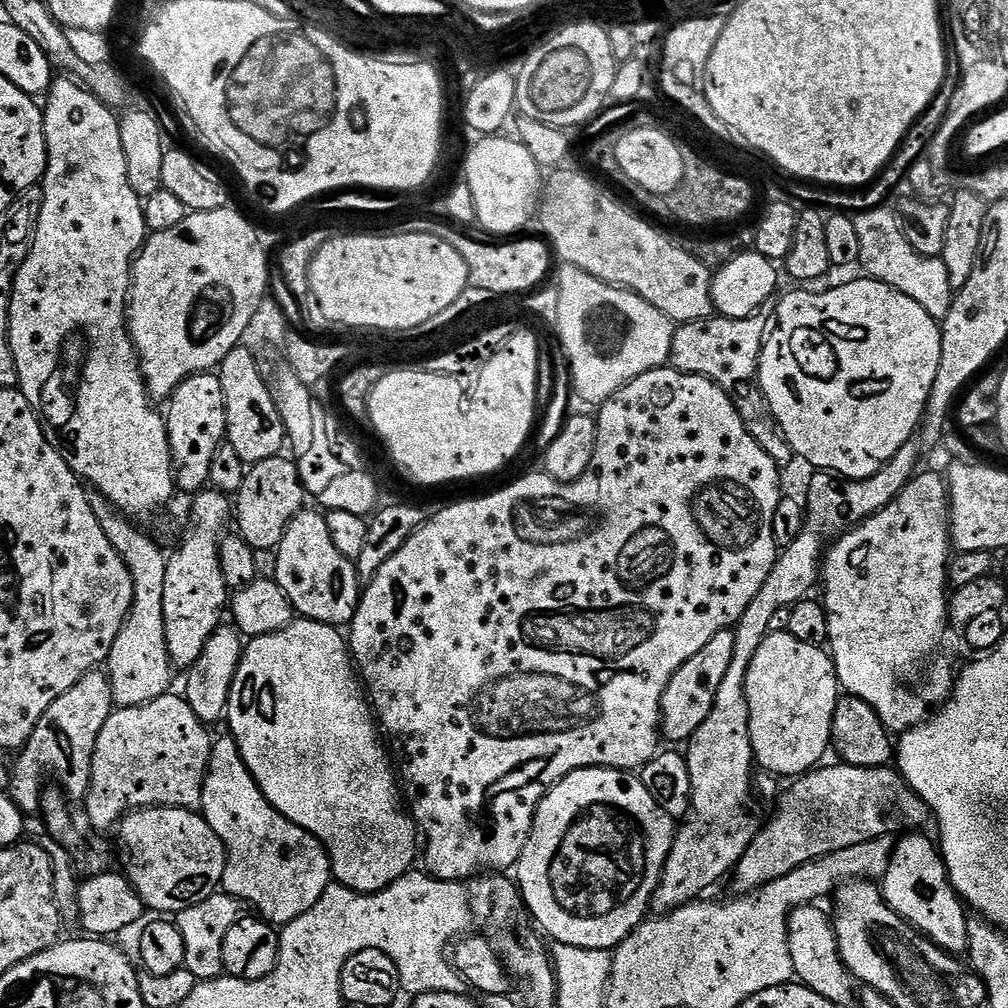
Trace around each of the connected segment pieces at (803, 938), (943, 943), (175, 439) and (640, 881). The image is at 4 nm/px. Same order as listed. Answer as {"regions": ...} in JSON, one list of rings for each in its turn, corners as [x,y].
{"regions":[[[[803,904],[788,916],[790,958],[794,958],[795,979],[810,990],[822,994],[833,1006],[853,1003],[858,984],[848,967],[840,961],[833,921],[816,904]]],[[[908,834],[895,841],[890,866],[882,881],[884,900],[908,924],[937,944],[944,952],[964,954],[968,951],[968,918],[966,905],[948,877],[940,849],[924,834]]],[[[215,371],[195,372],[173,390],[167,397],[168,441],[172,455],[172,470],[177,489],[182,493],[195,494],[209,483],[210,464],[214,454],[225,443],[228,427],[222,382]]],[[[579,768],[552,787],[538,806],[532,833],[514,869],[528,915],[545,937],[586,950],[614,950],[650,912],[652,895],[678,831],[677,821],[646,790],[639,778],[619,768]]]]}

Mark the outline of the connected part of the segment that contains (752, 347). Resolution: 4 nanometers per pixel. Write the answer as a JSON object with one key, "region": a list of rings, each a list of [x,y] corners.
{"region":[[[761,310],[737,320],[716,314],[707,316],[705,320],[679,325],[668,355],[671,367],[713,380],[727,396],[732,397],[734,406],[741,414],[748,414],[752,403],[762,396],[757,380],[760,375],[760,355],[770,332],[770,316],[766,313]]]}

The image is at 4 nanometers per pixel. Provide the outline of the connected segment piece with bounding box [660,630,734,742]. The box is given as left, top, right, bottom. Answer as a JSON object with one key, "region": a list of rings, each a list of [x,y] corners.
{"region":[[[734,631],[719,632],[670,678],[660,703],[660,731],[665,741],[687,742],[698,726],[706,722],[718,694],[718,685],[730,667],[730,658],[734,658]]]}

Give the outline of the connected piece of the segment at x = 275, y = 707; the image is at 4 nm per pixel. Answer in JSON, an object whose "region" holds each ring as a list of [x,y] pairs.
{"region":[[[296,618],[291,624],[287,624],[281,632],[251,637],[245,643],[244,653],[240,656],[238,670],[234,674],[234,680],[230,686],[226,728],[238,742],[238,750],[242,754],[254,782],[260,787],[264,797],[274,806],[274,810],[278,810],[286,818],[290,818],[290,822],[302,826],[302,830],[314,834],[324,843],[324,848],[328,851],[328,857],[332,863],[332,875],[335,883],[344,884],[355,892],[381,892],[384,888],[389,888],[398,878],[405,876],[415,865],[412,864],[415,860],[417,863],[418,829],[411,815],[406,814],[402,807],[402,796],[398,791],[398,776],[394,771],[393,761],[386,748],[386,753],[384,753],[383,746],[376,741],[378,724],[374,719],[373,709],[366,699],[365,689],[354,671],[354,661],[345,633],[339,627],[323,624],[317,620]]]}

